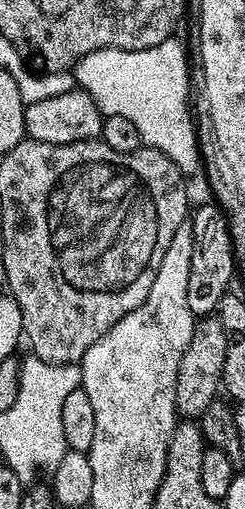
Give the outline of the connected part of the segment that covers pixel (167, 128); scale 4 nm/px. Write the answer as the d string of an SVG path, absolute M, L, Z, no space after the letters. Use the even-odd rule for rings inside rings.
M172 38L145 50L102 48L75 63L75 83L97 102L104 116L121 114L137 125L144 145L161 150L184 174L199 172L197 124L191 121L187 91L193 88L184 41Z

